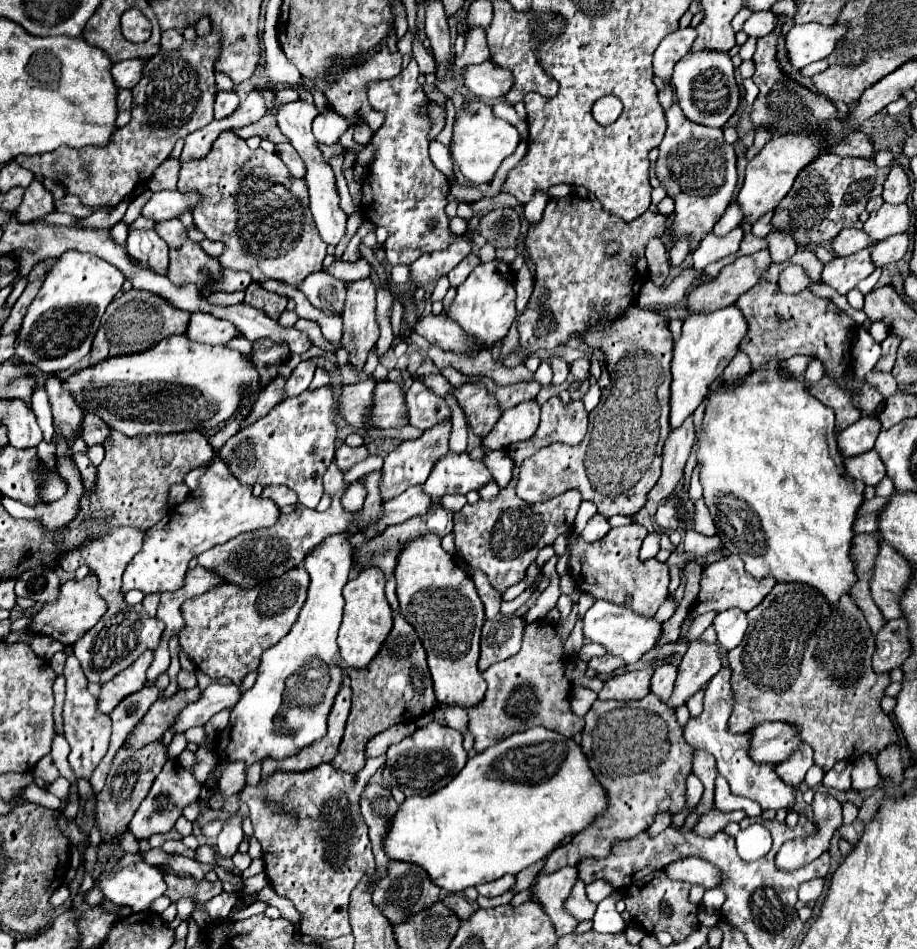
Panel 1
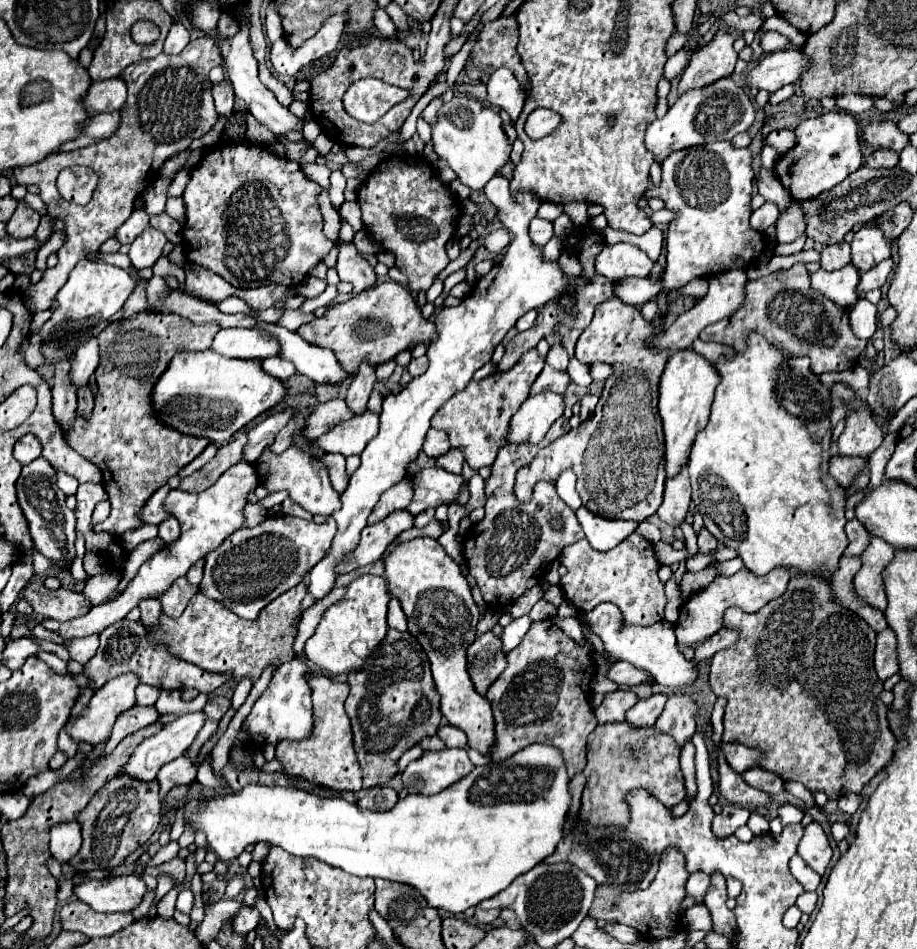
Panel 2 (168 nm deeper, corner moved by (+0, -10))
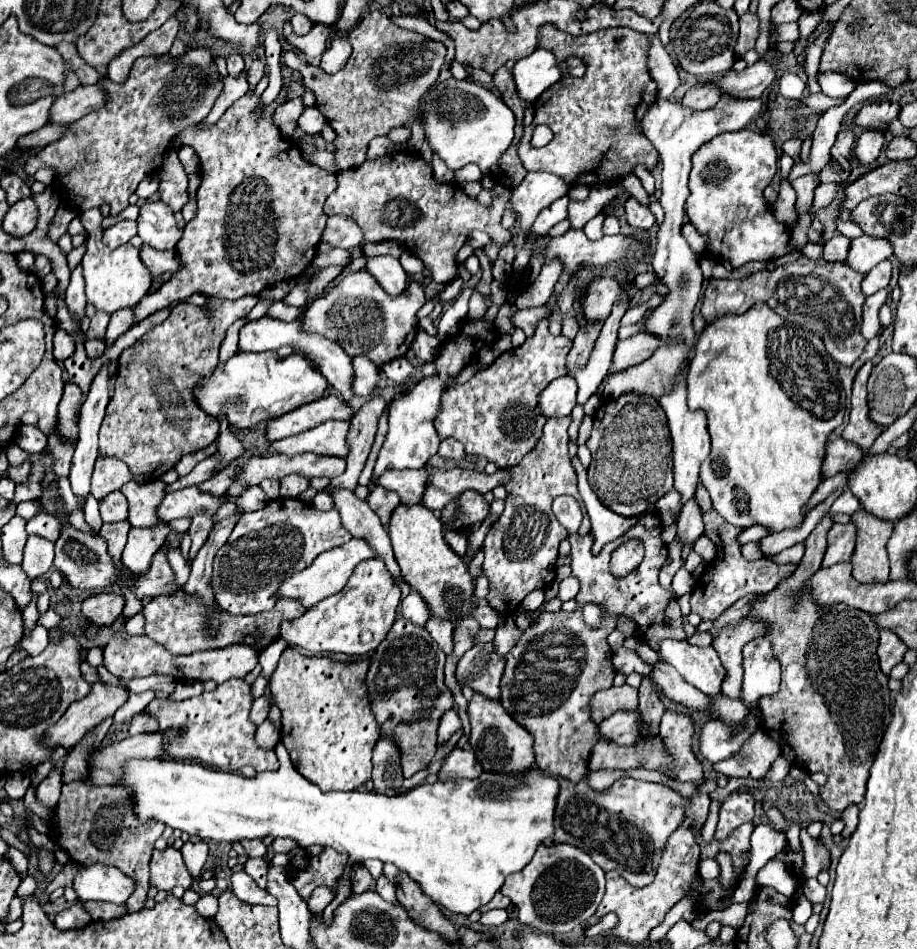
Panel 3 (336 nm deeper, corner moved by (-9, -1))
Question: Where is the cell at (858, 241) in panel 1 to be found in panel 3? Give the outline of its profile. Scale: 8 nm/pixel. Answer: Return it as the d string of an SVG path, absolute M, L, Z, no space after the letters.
M835 235L829 241L825 241L825 249L823 249L823 257L825 261L845 261L847 251L849 251L849 239L843 235Z

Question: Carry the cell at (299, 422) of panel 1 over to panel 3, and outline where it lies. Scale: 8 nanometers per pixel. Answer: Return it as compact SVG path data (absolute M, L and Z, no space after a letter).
M337 489L331 493L333 501L335 501L335 509L341 515L343 527L359 539L365 539L371 549L375 551L375 557L381 557L385 561L387 571L391 573L393 579L403 581L401 569L393 557L393 549L391 549L391 541L387 535L387 527L381 525L379 517L367 507L365 501L359 501L355 497L353 491L347 489Z

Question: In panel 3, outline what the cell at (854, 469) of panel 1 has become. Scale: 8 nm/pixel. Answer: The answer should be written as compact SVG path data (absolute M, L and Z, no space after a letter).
M843 437L831 439L831 441L827 441L827 447L825 447L825 459L821 465L821 473L825 479L833 477L833 475L853 467L859 457L863 457L863 451L857 445L853 445L851 441L845 441Z

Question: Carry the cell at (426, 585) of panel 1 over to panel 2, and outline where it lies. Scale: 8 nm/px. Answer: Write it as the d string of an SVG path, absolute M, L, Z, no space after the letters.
M414 538L410 542L398 544L394 552L386 556L384 566L388 590L402 604L408 620L408 632L420 642L430 660L434 684L440 694L442 716L452 726L466 732L470 748L490 756L494 742L494 718L490 702L486 696L480 696L474 690L466 666L466 650L476 638L480 608L472 598L472 588L468 586L460 566L434 538Z

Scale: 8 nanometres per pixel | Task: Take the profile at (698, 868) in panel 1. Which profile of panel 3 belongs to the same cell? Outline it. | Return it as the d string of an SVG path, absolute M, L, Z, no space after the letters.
M715 859L699 861L699 875L703 879L715 879L719 875L719 863Z

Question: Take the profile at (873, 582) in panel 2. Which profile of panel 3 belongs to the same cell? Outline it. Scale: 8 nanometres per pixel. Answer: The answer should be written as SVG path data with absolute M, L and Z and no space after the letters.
M857 509L851 515L851 521L857 527L857 539L855 539L855 551L851 557L851 565L853 565L853 577L859 583L885 583L889 581L889 557L887 557L887 541L891 537L893 531L893 523L879 519L875 515L869 515L863 509Z

